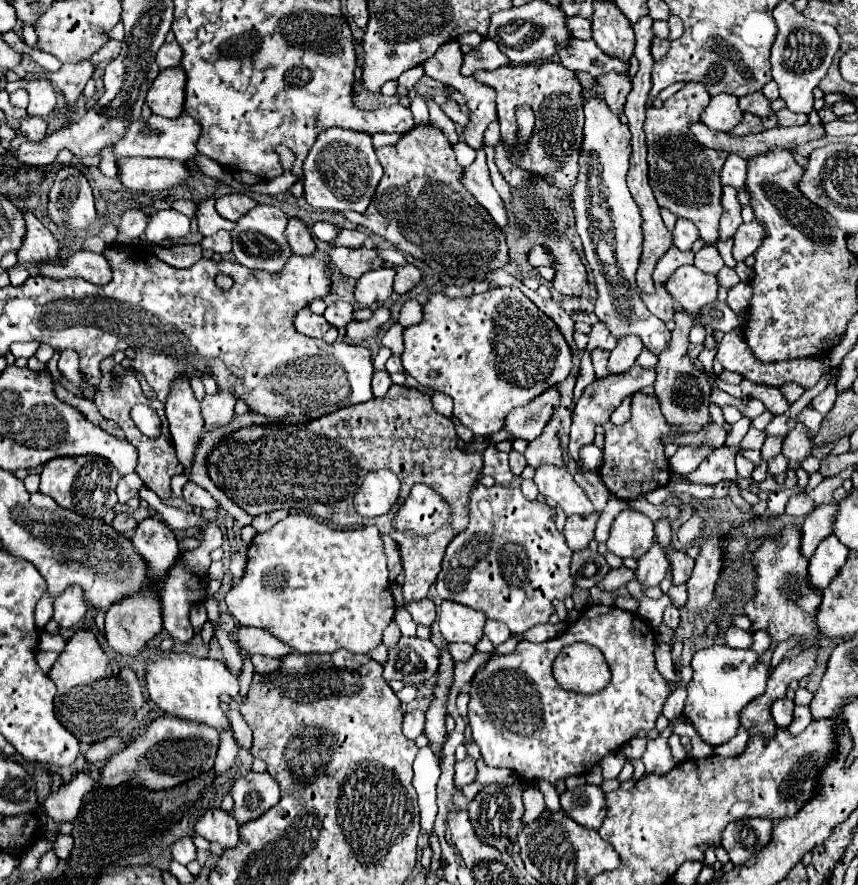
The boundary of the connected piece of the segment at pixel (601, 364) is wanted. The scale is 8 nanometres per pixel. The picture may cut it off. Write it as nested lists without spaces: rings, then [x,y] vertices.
[[[596,348],[596,350],[592,350],[590,358],[592,358],[592,366],[594,366],[596,378],[604,378],[604,376],[610,374],[610,372],[606,370],[606,360],[608,360],[608,352],[606,352],[606,350]]]

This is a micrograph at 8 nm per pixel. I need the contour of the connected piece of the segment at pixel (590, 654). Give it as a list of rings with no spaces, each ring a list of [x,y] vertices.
[[[572,644],[554,660],[554,676],[562,688],[592,694],[608,684],[608,666],[590,644]]]

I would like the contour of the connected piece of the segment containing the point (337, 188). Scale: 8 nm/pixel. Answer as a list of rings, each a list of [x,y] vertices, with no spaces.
[[[328,128],[326,132],[320,132],[304,162],[304,198],[314,210],[354,210],[364,214],[380,178],[382,166],[376,158],[372,138],[366,132]]]

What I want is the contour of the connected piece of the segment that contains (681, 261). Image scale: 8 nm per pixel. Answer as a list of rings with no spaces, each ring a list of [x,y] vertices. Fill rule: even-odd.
[[[672,246],[656,264],[656,270],[652,274],[654,282],[658,284],[664,284],[680,266],[686,266],[686,264],[694,264],[694,252],[692,250],[678,250],[676,246]]]

